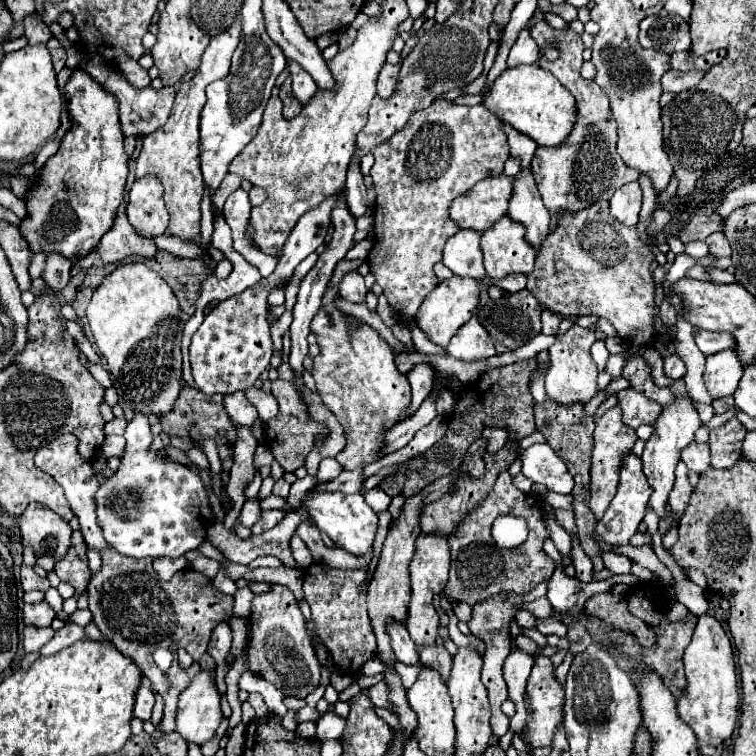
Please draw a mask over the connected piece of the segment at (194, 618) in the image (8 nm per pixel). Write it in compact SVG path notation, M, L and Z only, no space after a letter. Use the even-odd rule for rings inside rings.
M104 549L100 555L102 567L92 575L86 589L90 603L88 609L92 611L94 623L104 639L112 641L120 653L132 657L150 679L154 693L162 695L166 703L162 733L174 731L178 695L200 671L198 659L206 653L212 629L232 615L234 597L220 593L208 577L194 569L178 571L170 581L160 581L158 573L152 569L152 559L130 559L116 553L114 549ZM160 643L166 645L172 653L186 649L194 663L188 669L182 669L178 659L174 659L168 671L160 671L152 659L152 653L156 647L160 647Z

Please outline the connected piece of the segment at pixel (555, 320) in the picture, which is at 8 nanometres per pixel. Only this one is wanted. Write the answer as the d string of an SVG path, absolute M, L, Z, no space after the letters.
M544 309L544 311L542 311L542 333L544 333L544 335L556 335L560 321L562 321L560 315Z

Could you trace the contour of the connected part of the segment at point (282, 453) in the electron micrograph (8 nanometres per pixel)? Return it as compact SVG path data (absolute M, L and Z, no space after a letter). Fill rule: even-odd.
M282 379L272 381L272 395L276 397L278 405L280 405L280 413L266 423L266 439L268 439L266 445L270 447L276 461L286 471L296 471L298 467L304 467L306 455L312 451L316 439L328 437L330 429L324 423L312 423L308 407L306 407L306 403L302 401L300 393L296 391L296 387L292 383L282 381Z

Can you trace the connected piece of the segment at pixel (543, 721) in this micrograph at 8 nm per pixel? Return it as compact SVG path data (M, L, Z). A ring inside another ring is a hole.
M538 655L536 657L536 665L528 677L528 687L526 687L526 693L530 697L530 719L524 727L524 731L520 733L522 741L526 745L532 745L532 747L550 747L552 743L552 735L556 731L556 725L558 721L562 721L562 705L564 705L564 687L556 681L556 675L554 675L554 665L550 661L550 657L544 657L544 655Z

